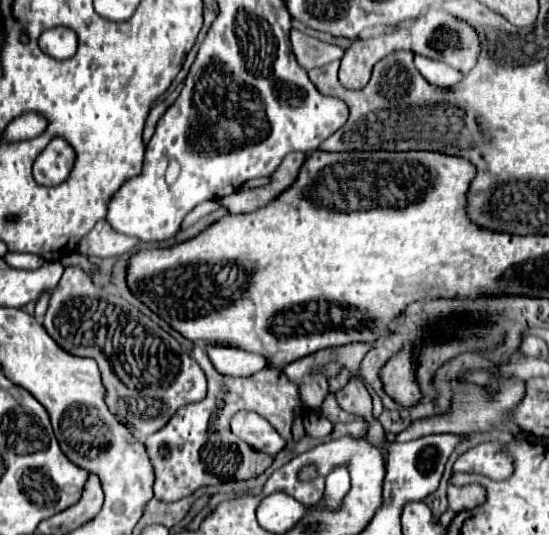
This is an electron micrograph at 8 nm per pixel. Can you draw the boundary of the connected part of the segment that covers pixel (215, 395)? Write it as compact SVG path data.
M195 346L191 350L191 356L207 376L207 396L199 402L179 408L161 430L147 436L145 440L149 458L155 466L155 498L163 502L181 500L185 496L191 496L195 490L213 486L217 482L249 480L263 474L273 464L273 456L251 448L241 438L231 434L229 422L239 410L251 410L265 416L287 440L291 438L291 426L295 418L303 418L307 416L307 412L311 412L301 400L299 386L291 382L283 374L283 370L267 366L261 372L245 378L223 376L213 368L203 346Z

